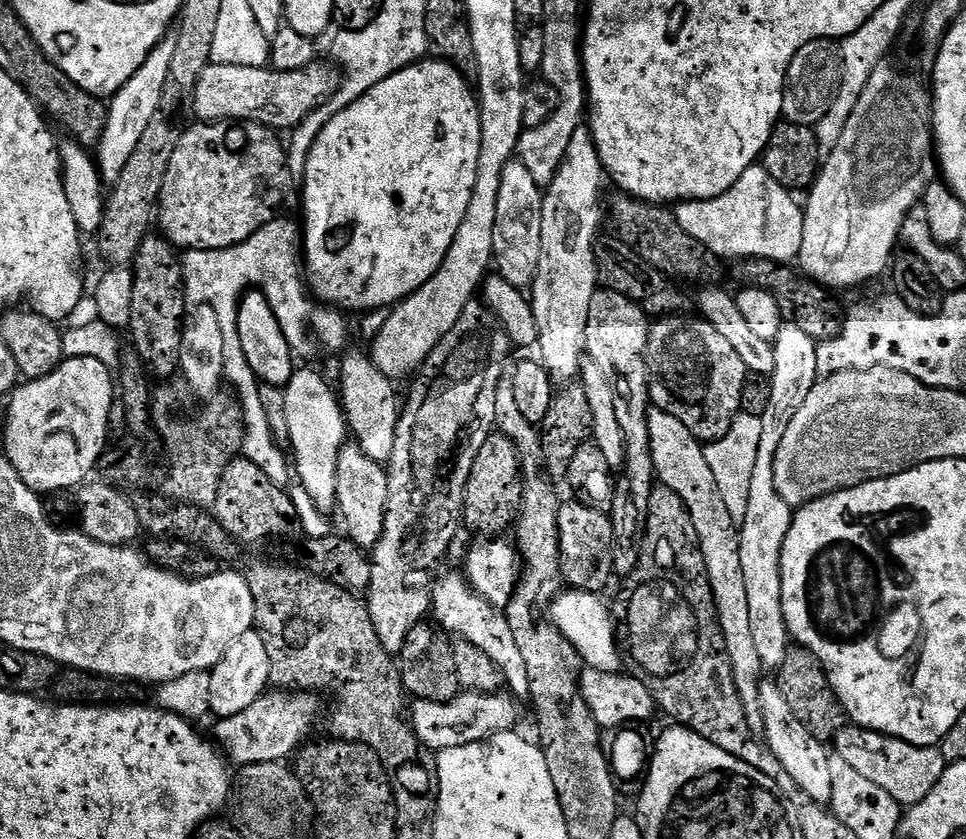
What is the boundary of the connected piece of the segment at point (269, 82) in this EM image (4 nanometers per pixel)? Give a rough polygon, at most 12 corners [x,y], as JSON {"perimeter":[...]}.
{"perimeter":[[208,64],[201,123],[291,130],[337,91],[333,66]]}

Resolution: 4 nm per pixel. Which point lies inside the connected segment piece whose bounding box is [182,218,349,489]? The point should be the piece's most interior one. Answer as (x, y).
(269, 261)

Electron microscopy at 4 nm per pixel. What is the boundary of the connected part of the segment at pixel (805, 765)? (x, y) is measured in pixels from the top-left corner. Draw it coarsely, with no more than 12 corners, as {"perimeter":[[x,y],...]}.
{"perimeter":[[774,682],[762,740],[814,802],[831,805],[830,752]]}

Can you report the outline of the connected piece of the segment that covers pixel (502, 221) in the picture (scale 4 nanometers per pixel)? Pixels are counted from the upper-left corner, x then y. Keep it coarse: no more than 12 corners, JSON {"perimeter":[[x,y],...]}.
{"perimeter":[[518,158],[502,170],[495,271],[524,290],[542,254],[544,192]]}

